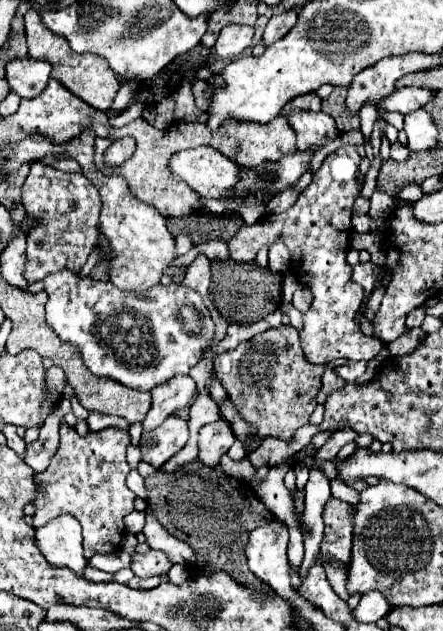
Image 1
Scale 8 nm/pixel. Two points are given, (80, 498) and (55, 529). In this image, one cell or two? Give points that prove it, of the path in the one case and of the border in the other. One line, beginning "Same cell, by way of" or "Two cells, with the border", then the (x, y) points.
Two cells, with the border (35, 529), (42, 529), (50, 520), (58, 516), (63, 516), (64, 514), (74, 516), (81, 526), (84, 558), (89, 560)

